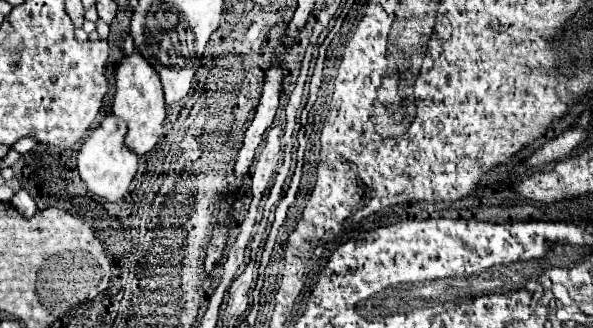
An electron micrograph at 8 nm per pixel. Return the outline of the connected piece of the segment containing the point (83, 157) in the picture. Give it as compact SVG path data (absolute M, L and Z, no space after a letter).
M108 114L102 120L102 124L84 140L78 152L78 172L82 182L88 186L92 194L108 202L120 202L124 198L138 170L138 156L134 156L122 144L124 134L126 134L126 124L122 124L122 120L114 120L114 114Z

